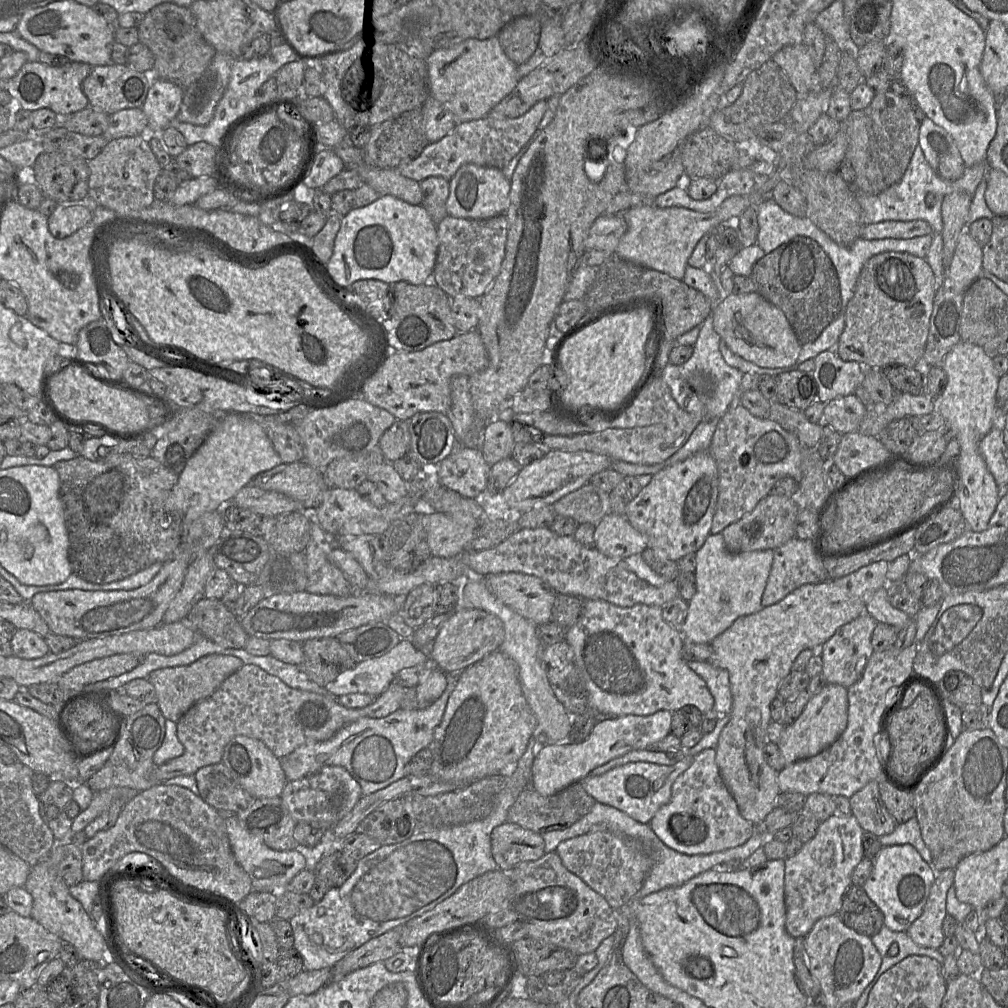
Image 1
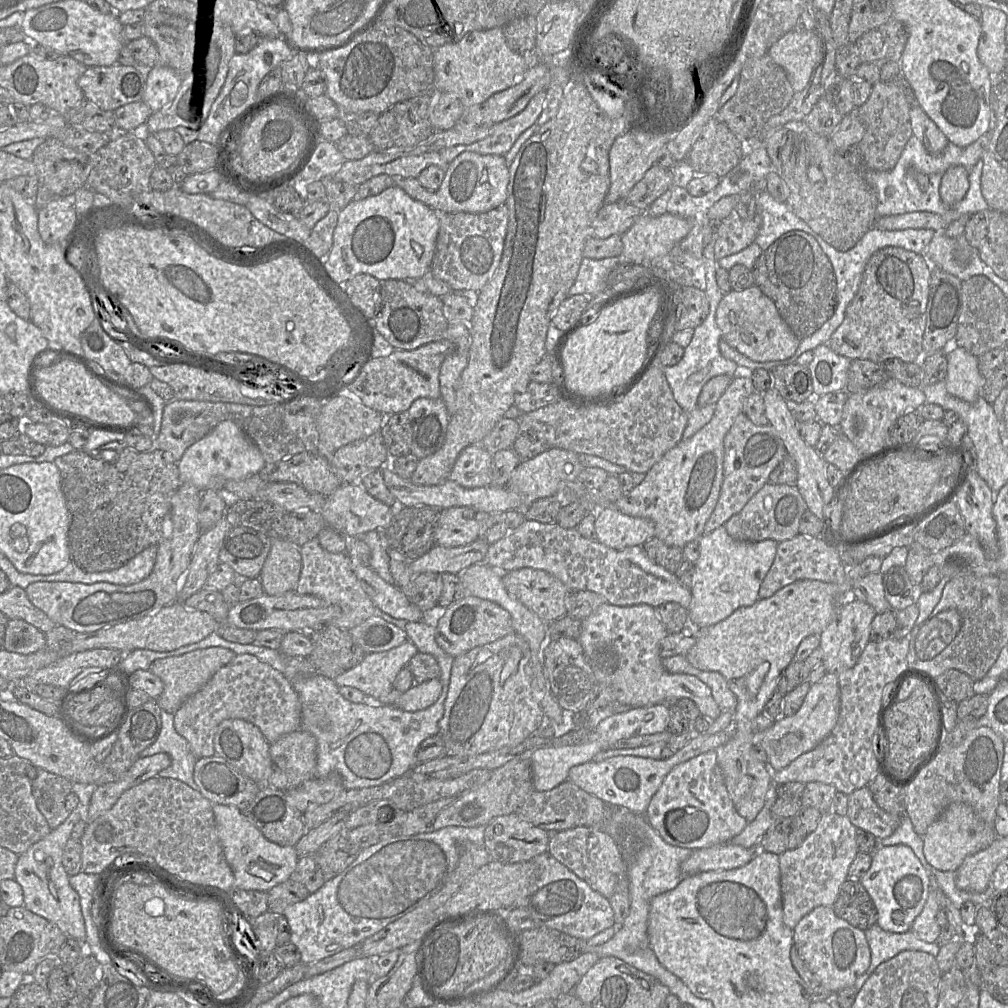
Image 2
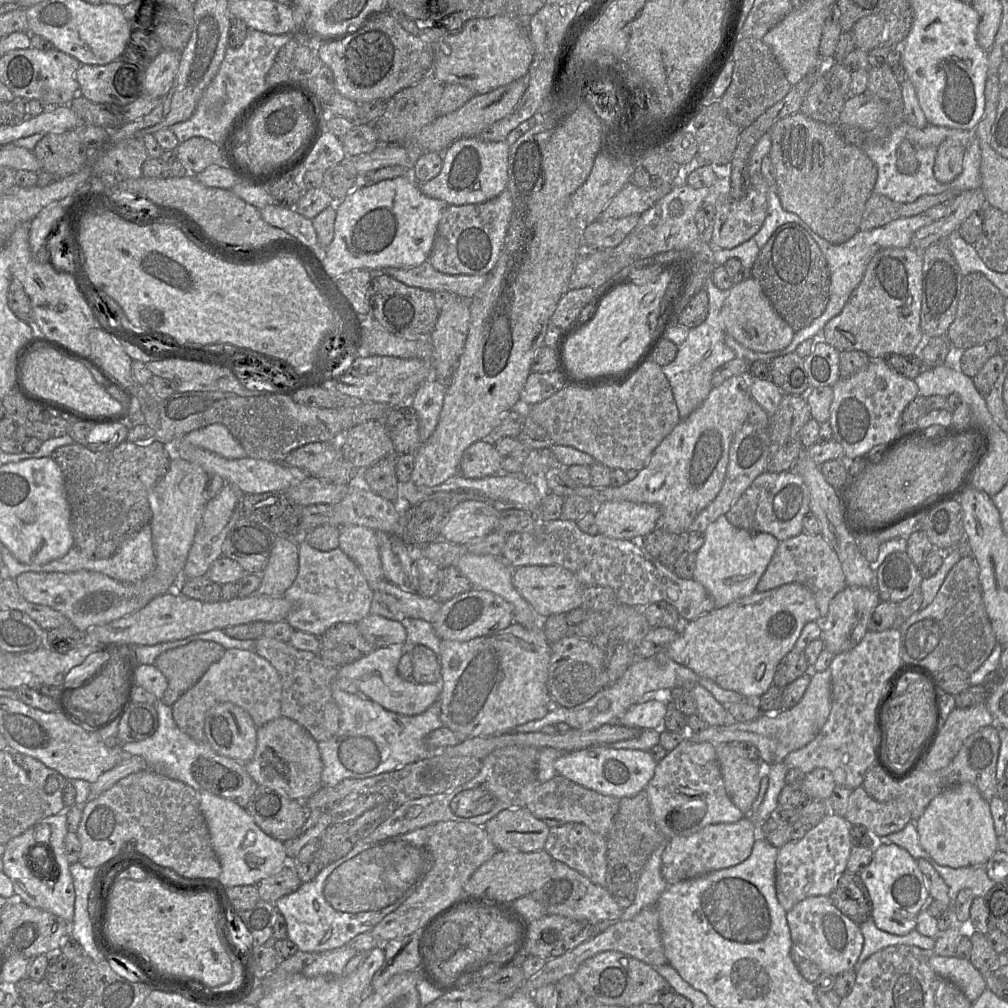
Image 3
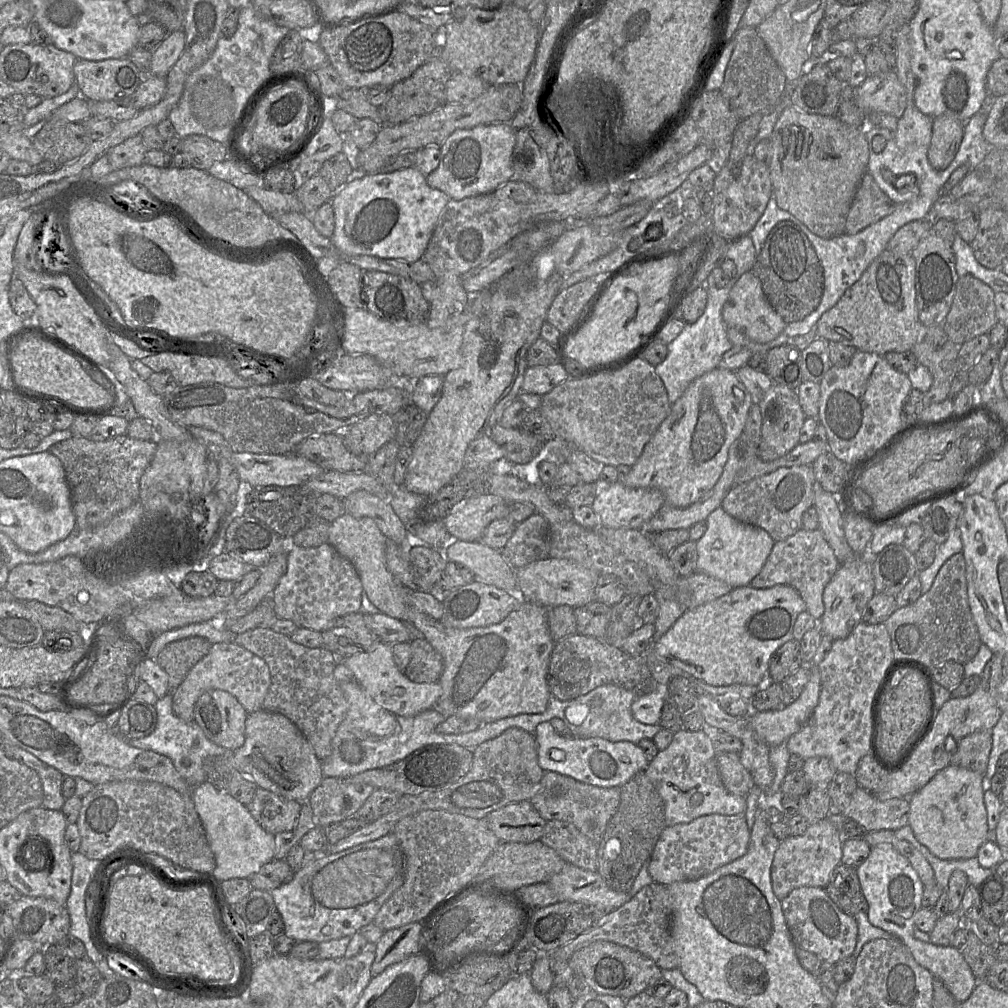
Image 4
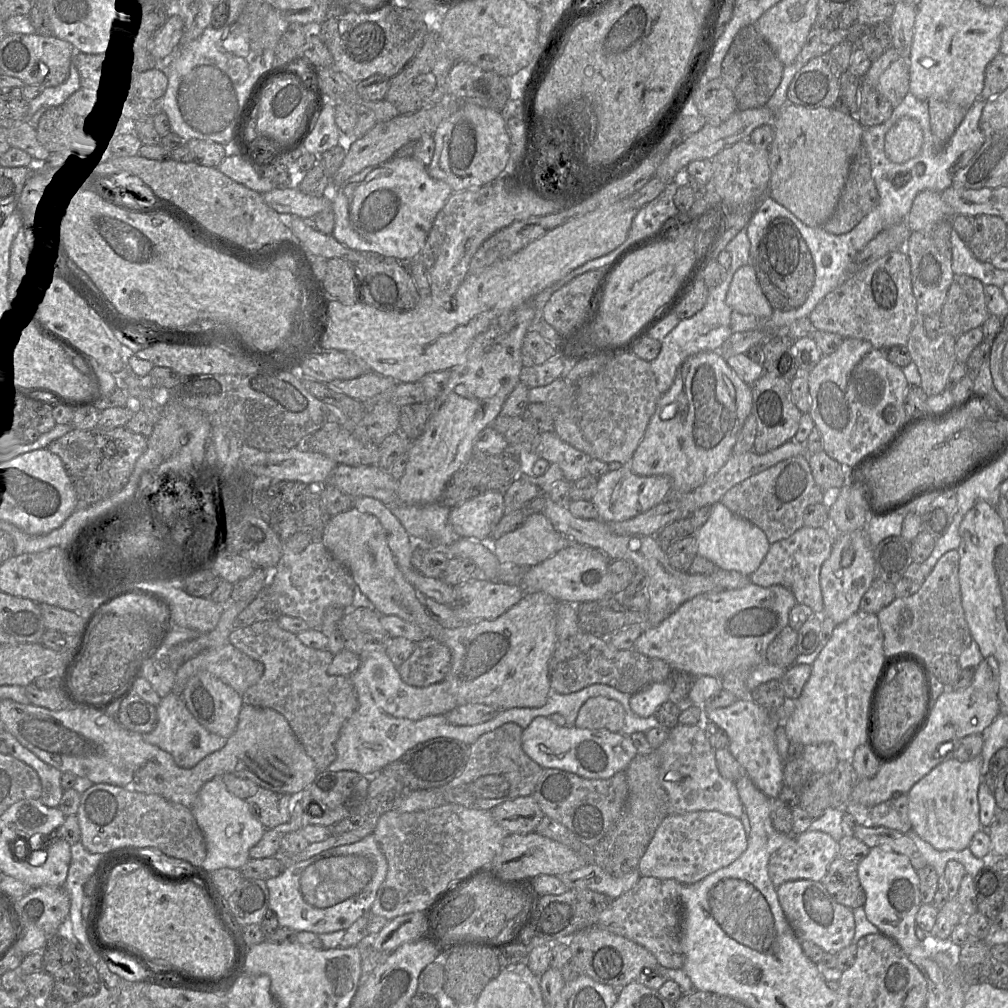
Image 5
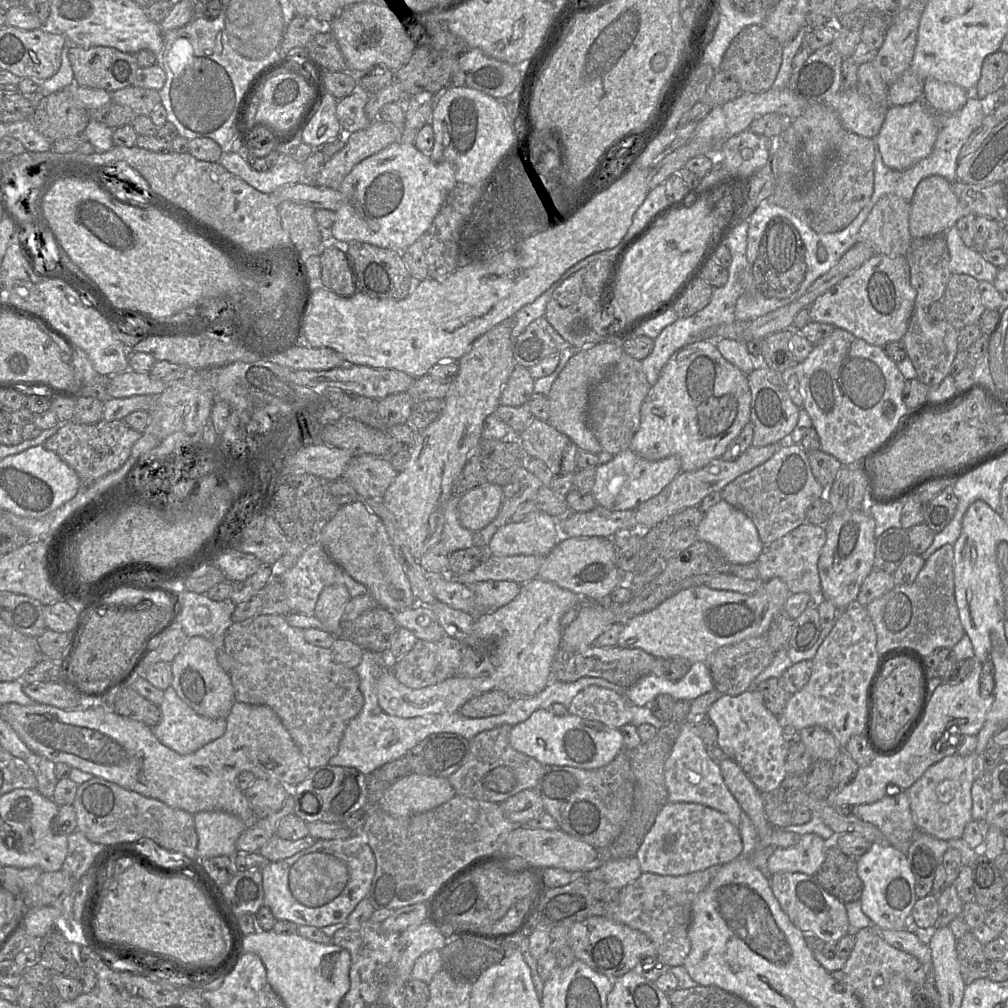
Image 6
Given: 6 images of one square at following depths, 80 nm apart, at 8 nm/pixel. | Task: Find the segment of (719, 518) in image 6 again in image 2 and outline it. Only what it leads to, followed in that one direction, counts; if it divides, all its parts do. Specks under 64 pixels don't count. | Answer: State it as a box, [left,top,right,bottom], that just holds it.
[688,525,778,630]

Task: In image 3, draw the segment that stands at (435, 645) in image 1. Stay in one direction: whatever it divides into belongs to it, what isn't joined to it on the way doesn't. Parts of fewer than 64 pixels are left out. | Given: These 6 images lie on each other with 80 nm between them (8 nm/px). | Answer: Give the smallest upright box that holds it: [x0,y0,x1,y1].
[432,588,514,642]

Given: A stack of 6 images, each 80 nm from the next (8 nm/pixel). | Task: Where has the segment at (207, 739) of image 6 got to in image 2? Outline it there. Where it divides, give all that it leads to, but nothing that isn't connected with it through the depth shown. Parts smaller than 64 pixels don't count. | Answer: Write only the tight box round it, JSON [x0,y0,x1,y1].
[140,709,198,791]

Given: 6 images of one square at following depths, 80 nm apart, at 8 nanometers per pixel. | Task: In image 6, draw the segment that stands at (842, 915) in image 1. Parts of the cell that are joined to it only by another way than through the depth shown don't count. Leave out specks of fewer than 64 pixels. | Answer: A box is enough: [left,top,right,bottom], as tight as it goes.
[816,842,863,902]

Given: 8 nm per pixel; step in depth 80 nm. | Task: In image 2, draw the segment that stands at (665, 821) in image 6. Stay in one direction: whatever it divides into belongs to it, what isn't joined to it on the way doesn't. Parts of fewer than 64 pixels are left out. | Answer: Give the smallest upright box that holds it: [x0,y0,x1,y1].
[681,843,753,877]

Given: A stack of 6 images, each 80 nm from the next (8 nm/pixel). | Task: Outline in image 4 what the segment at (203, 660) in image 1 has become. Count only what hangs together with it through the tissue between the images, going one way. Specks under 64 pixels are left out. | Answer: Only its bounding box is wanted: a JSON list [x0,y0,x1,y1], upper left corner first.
[156,637,212,693]

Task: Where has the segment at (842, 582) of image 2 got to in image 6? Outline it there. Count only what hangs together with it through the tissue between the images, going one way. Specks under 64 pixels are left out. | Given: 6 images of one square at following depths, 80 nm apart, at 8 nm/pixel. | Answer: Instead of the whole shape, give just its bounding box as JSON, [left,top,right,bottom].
[757,521,826,607]

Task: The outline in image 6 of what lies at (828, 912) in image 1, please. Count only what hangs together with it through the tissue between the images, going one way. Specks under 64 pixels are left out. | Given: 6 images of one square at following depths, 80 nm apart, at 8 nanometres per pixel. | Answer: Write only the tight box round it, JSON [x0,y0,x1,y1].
[768,834,829,876]

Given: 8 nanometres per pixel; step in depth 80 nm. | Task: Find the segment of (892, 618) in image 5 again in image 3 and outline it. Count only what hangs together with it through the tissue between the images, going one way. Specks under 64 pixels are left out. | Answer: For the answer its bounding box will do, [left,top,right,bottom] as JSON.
[898,555,998,676]

